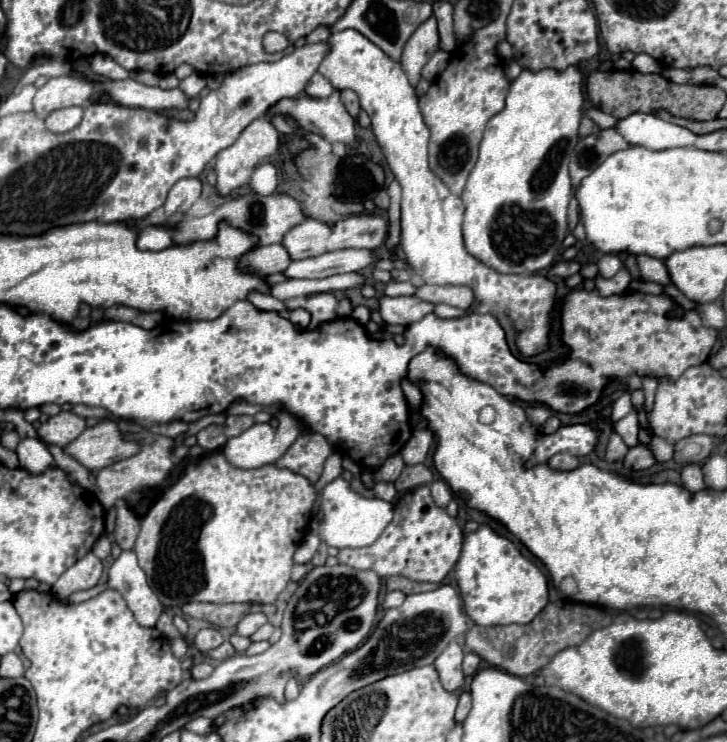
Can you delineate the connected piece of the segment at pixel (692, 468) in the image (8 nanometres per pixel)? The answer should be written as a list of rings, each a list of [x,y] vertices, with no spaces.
[[[686,465],[680,473],[682,485],[690,491],[702,491],[704,489],[704,479],[702,479],[702,467],[700,465]]]

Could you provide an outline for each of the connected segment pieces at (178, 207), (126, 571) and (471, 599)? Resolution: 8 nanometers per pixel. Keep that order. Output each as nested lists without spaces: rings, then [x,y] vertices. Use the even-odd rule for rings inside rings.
[[[190,177],[190,179],[182,179],[178,181],[170,193],[168,193],[168,199],[164,203],[164,211],[166,215],[174,215],[174,213],[186,213],[194,201],[200,197],[200,189],[202,189],[202,183],[200,179],[196,177]]]
[[[122,551],[108,569],[108,587],[122,593],[128,603],[128,609],[134,613],[136,621],[142,627],[154,627],[160,613],[164,611],[162,603],[146,583],[146,575],[138,565],[134,551]]]
[[[480,525],[464,539],[462,555],[454,569],[464,611],[476,625],[530,623],[548,603],[548,579],[540,567],[490,525]]]

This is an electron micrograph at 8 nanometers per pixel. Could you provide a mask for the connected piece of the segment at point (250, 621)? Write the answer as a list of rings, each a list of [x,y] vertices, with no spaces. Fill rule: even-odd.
[[[248,613],[246,617],[242,617],[242,621],[236,625],[236,633],[238,635],[252,635],[256,629],[260,629],[266,623],[266,617],[262,613]]]

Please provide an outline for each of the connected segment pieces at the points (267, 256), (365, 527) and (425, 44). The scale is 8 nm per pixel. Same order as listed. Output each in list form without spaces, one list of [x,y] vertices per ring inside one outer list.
[[[258,245],[246,251],[240,257],[238,269],[242,273],[254,273],[258,277],[266,277],[270,273],[280,273],[288,267],[290,257],[282,245]]]
[[[338,477],[330,481],[322,491],[322,521],[318,521],[314,527],[318,537],[330,547],[360,549],[360,547],[372,545],[386,529],[386,525],[390,525],[392,517],[394,517],[392,503],[354,493],[350,489],[350,483],[344,477]]]
[[[430,17],[426,23],[422,23],[412,37],[406,41],[402,57],[400,57],[400,65],[404,69],[404,73],[408,75],[410,85],[418,85],[420,81],[420,71],[426,65],[426,61],[438,51],[438,29],[436,29],[436,19]]]

